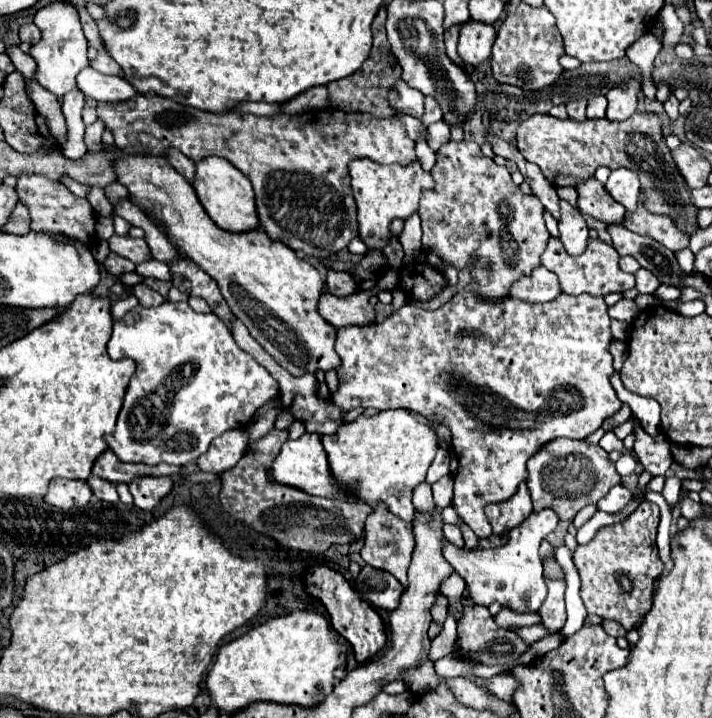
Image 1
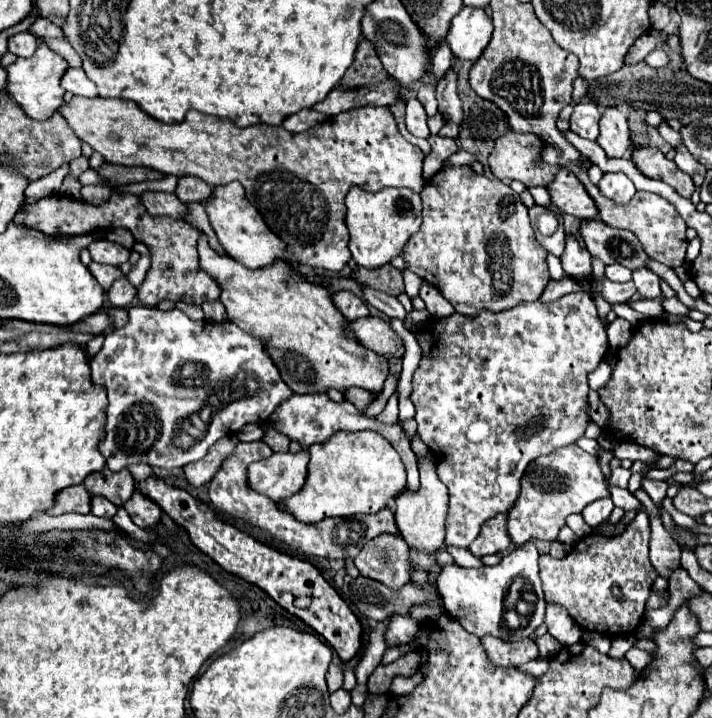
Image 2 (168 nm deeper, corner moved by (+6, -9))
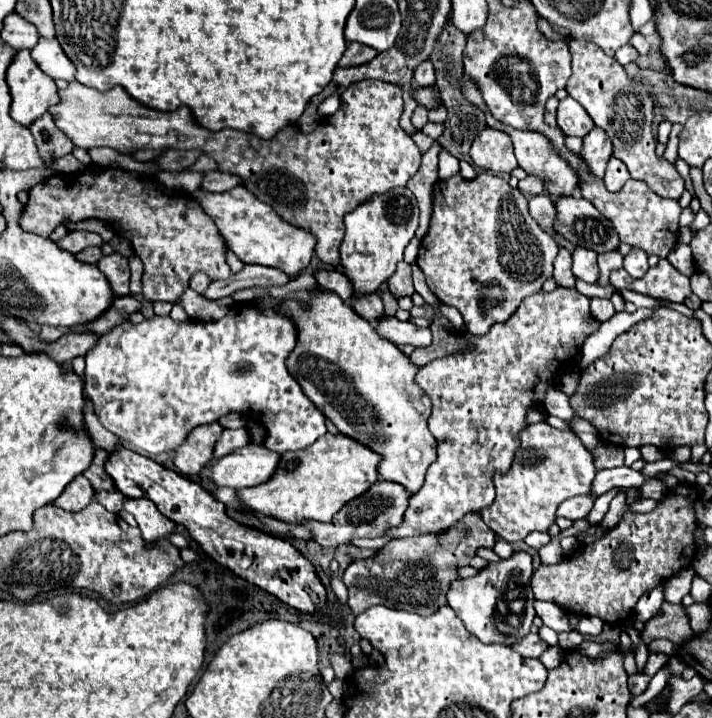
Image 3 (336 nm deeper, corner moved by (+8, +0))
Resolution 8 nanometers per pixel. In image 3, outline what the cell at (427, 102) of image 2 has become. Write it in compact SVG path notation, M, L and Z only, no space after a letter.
M422 61L414 69L414 83L416 85L432 85L434 83L434 67L430 61Z

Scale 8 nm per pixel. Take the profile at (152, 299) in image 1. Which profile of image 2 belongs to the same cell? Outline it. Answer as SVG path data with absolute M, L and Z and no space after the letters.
M120 278L112 284L112 288L108 290L108 300L118 306L118 308L126 308L130 306L130 302L136 298L136 288L126 280L126 278Z

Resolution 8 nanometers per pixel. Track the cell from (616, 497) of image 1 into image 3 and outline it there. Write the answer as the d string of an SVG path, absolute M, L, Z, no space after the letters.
M590 495L572 497L572 499L562 501L562 505L558 505L556 517L566 517L566 519L572 519L572 521L578 521L578 519L584 519L590 513L592 505L594 505L594 497L590 497Z

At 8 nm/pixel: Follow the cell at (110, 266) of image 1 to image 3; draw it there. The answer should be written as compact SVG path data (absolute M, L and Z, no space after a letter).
M88 247L88 249L80 251L80 253L76 253L74 257L78 261L82 261L82 263L96 263L98 257L102 257L102 251L100 251L100 247Z

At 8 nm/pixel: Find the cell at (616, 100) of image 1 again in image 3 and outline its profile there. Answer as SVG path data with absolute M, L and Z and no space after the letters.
M594 127L586 137L584 137L584 147L578 153L578 157L586 163L588 171L596 177L602 179L604 177L604 169L608 159L612 157L612 145L610 139L606 137L606 133L602 133L602 129Z

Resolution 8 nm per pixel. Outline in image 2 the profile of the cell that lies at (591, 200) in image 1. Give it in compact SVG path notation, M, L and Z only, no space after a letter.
M562 168L560 174L556 174L552 186L548 186L548 192L552 196L552 206L556 206L560 212L572 214L580 220L598 218L596 202L590 198L574 172Z

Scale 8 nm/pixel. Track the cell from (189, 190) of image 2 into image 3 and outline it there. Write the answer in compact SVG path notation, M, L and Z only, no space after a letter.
M208 171L204 181L202 181L202 187L206 191L228 191L228 189L234 189L242 185L242 179L238 175L232 175L232 173L222 173L222 171Z

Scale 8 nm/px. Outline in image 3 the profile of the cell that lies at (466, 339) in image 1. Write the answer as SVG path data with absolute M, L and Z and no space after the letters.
M554 289L552 293L538 291L534 297L526 297L518 307L518 313L510 317L510 321L502 325L494 325L490 333L482 337L474 337L470 333L462 335L474 343L474 349L460 355L442 357L430 361L416 375L418 385L428 393L434 405L434 413L428 421L428 429L438 441L438 457L430 465L422 489L412 495L410 505L404 513L402 525L388 529L384 535L390 539L414 537L422 533L438 533L454 525L454 521L462 519L466 513L484 509L494 501L494 485L492 477L496 471L506 473L510 461L514 457L514 449L518 449L518 433L526 427L526 411L532 405L542 403L546 389L550 389L556 381L556 373L564 359L578 355L584 339L598 329L598 321L590 317L590 299L578 293L576 289Z

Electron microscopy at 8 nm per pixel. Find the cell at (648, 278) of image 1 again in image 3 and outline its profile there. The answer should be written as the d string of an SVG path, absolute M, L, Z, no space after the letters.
M632 247L630 253L624 257L624 269L632 277L644 277L648 269L648 255L640 247Z

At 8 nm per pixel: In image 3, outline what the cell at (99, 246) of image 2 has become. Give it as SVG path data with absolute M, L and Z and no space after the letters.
M68 231L66 237L62 237L60 241L56 241L56 245L64 251L70 251L70 253L78 253L86 247L92 247L92 245L100 245L102 239L100 235L96 233L90 233L90 231Z

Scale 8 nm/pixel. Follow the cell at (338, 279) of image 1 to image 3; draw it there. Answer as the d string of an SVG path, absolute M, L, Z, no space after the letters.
M372 293L370 297L360 297L358 301L354 301L354 297L350 299L350 305L352 309L364 317L366 321L378 321L378 317L382 319L384 317L384 305L382 305L382 299L380 295Z

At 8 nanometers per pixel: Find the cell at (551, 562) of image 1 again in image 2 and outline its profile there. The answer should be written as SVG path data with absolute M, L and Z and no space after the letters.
M638 512L632 524L618 536L592 532L562 560L542 554L540 580L546 602L564 606L574 622L590 632L618 636L634 630L640 624L652 584L658 578L658 572L648 560L648 542L650 520L646 512Z

